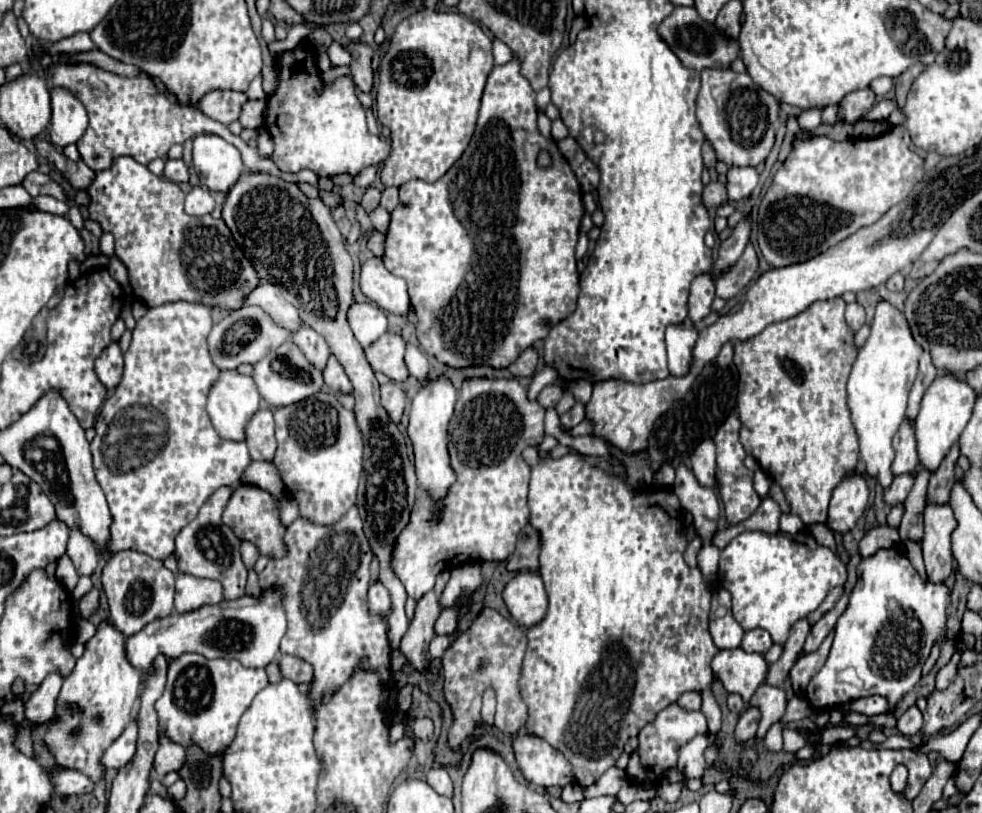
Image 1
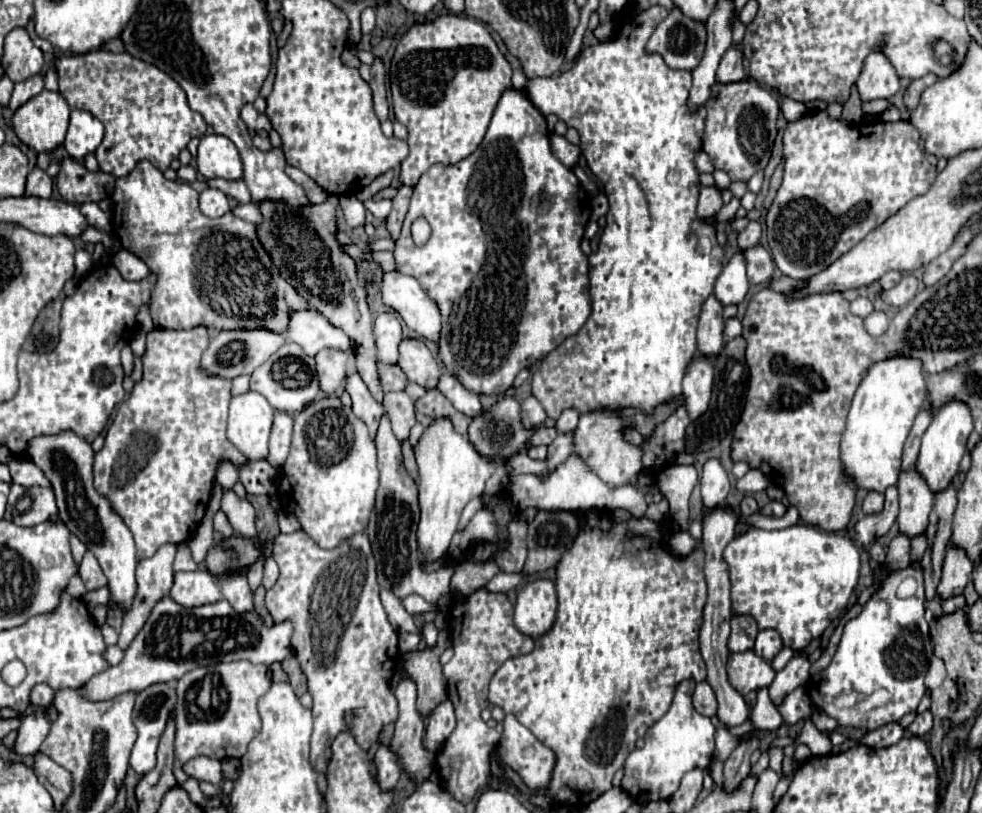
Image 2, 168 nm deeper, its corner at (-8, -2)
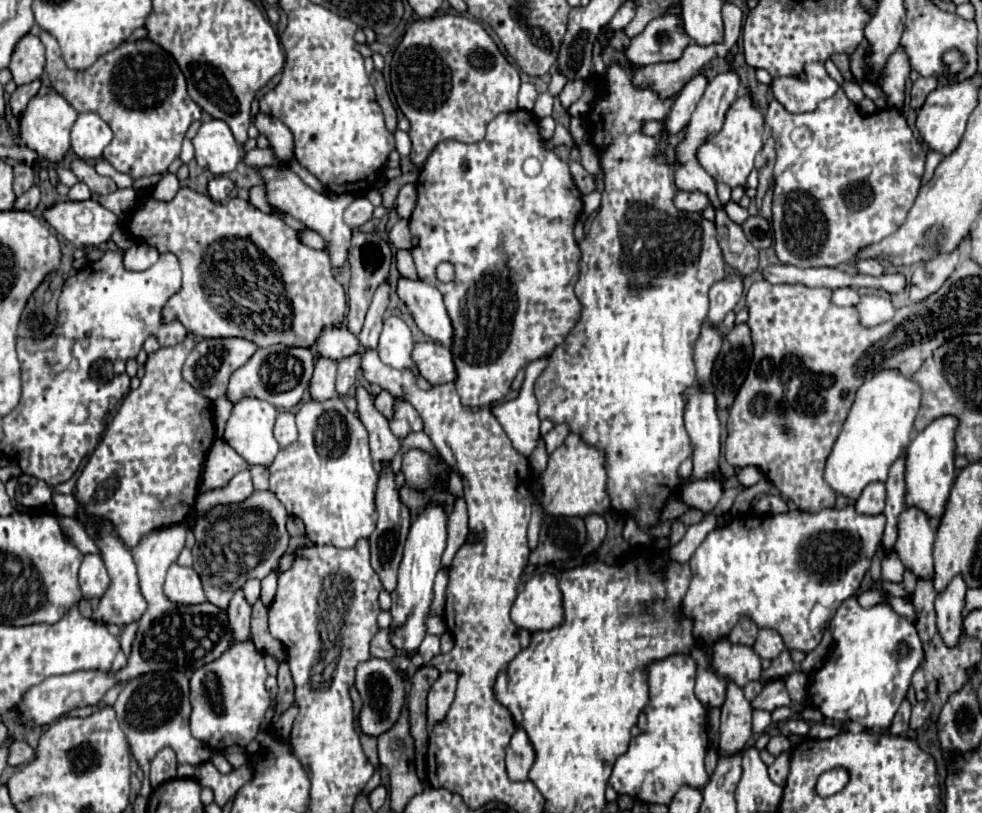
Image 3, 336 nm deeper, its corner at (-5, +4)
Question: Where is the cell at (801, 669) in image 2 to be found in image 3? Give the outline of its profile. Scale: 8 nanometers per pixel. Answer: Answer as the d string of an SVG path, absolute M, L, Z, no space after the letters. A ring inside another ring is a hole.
M774 680L772 684L766 684L764 690L752 700L754 710L774 712L780 706L790 706L790 696L788 696L782 680Z

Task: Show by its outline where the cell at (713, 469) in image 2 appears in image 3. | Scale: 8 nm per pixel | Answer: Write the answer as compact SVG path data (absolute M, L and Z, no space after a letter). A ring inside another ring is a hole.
M690 480L682 488L684 504L710 514L722 496L722 486L716 480Z

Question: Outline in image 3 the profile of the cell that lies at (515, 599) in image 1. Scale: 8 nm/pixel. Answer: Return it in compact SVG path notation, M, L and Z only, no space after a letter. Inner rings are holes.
M536 572L512 606L512 622L528 632L550 630L564 622L562 592L550 572Z

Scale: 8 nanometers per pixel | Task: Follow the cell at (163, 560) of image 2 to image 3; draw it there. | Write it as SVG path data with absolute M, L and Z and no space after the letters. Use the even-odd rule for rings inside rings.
M132 622L132 624L128 624L124 630L122 630L122 634L120 634L120 644L122 644L122 652L126 654L126 656L130 656L130 650L132 650L132 642L134 642L134 636L136 636L136 622Z

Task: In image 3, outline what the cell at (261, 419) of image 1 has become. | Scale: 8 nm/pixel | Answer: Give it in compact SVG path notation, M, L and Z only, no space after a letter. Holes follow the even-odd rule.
M280 412L276 426L274 426L274 436L280 442L282 448L290 446L292 442L298 440L298 430L296 430L296 420L292 412Z

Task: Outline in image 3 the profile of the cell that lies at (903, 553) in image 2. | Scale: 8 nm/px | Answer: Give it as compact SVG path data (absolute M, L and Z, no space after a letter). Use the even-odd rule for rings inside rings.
M890 554L882 560L882 580L902 582L902 574L904 574L904 566L896 554Z

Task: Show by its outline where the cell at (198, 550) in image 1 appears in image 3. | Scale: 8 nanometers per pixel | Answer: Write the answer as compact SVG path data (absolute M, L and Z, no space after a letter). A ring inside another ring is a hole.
M236 592L228 606L228 622L232 628L232 644L250 640L250 604L242 592Z

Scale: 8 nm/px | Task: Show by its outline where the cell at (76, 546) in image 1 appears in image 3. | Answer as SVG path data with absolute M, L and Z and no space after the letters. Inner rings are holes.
M88 554L80 566L80 588L84 598L102 598L110 584L106 566L98 554Z

